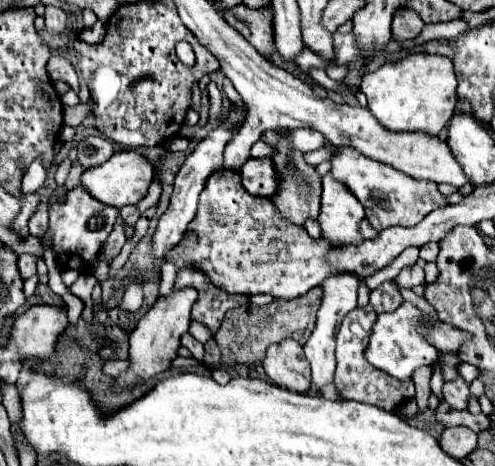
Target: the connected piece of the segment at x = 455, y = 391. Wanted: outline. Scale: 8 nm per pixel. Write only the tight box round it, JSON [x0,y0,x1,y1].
[443,376,469,410]

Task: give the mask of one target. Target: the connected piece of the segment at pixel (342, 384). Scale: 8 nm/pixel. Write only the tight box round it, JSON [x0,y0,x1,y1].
[335,304,415,412]

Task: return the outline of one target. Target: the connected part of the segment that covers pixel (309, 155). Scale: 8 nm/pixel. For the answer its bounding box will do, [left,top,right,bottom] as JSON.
[304,148,333,166]

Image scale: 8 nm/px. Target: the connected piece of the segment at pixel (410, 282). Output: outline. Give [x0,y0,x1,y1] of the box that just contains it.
[395,266,425,288]

